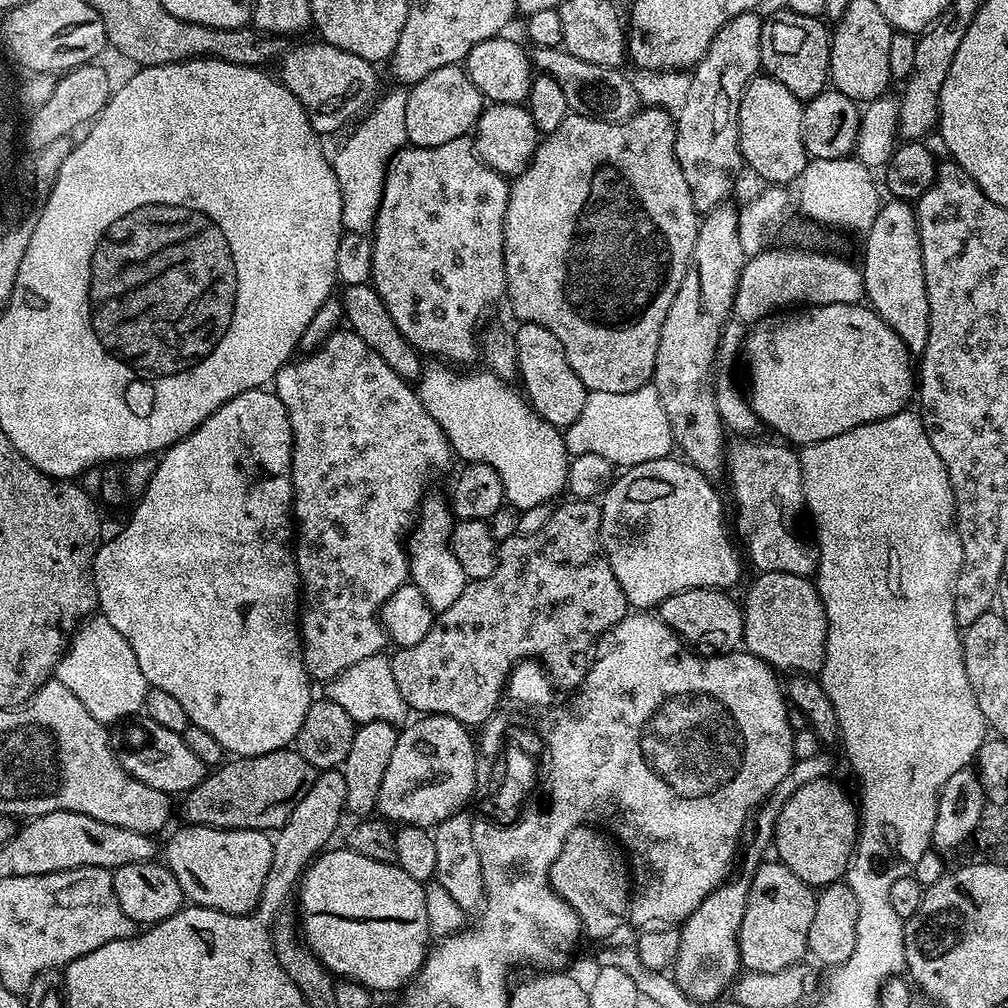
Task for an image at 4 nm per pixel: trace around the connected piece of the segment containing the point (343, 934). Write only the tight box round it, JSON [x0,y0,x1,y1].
[298,846,430,994]

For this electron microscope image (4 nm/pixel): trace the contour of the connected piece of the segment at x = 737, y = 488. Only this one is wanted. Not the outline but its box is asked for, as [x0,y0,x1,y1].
[726,438,818,577]

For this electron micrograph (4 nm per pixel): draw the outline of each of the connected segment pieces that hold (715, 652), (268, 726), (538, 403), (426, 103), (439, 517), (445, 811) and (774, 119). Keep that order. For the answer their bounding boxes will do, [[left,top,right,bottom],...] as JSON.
[[658,588,744,656],[92,387,314,757],[514,322,589,430],[408,64,485,148],[410,495,466,613],[376,714,476,829],[740,74,806,182]]

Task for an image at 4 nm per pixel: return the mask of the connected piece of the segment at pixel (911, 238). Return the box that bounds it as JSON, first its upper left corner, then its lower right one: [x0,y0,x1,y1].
[862,198,930,353]

